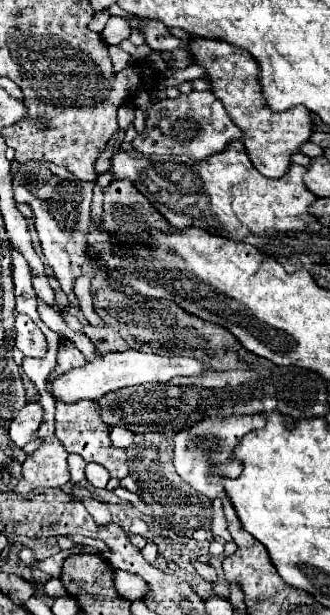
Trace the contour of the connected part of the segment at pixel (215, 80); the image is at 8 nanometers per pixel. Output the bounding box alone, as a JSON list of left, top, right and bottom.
[187,36,311,178]

